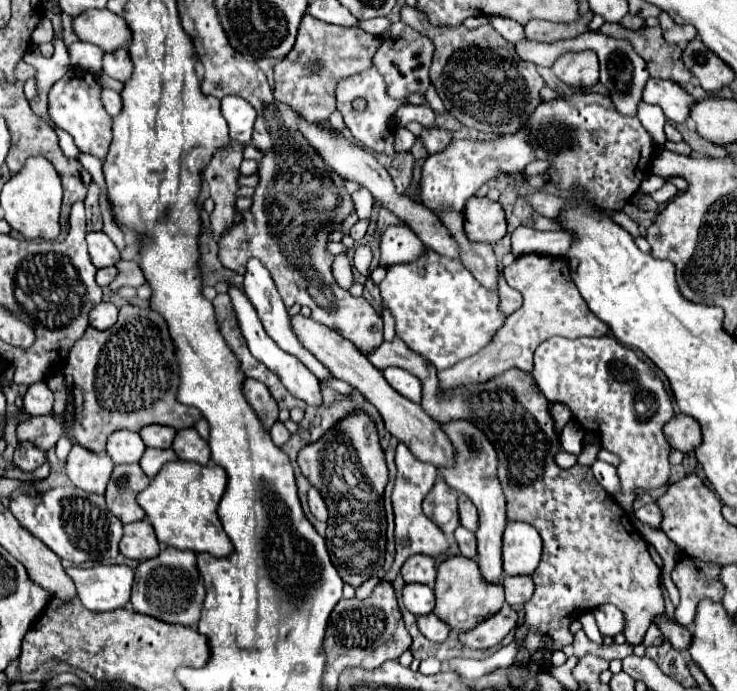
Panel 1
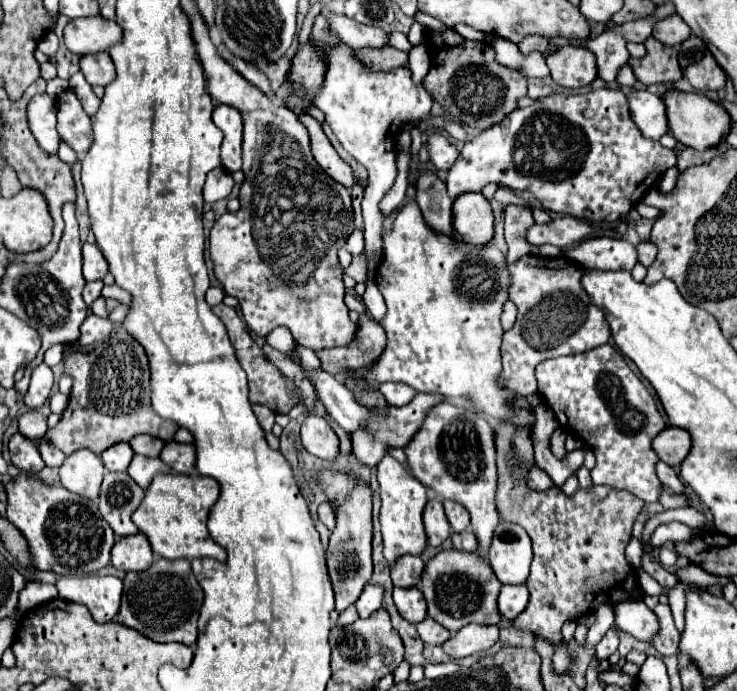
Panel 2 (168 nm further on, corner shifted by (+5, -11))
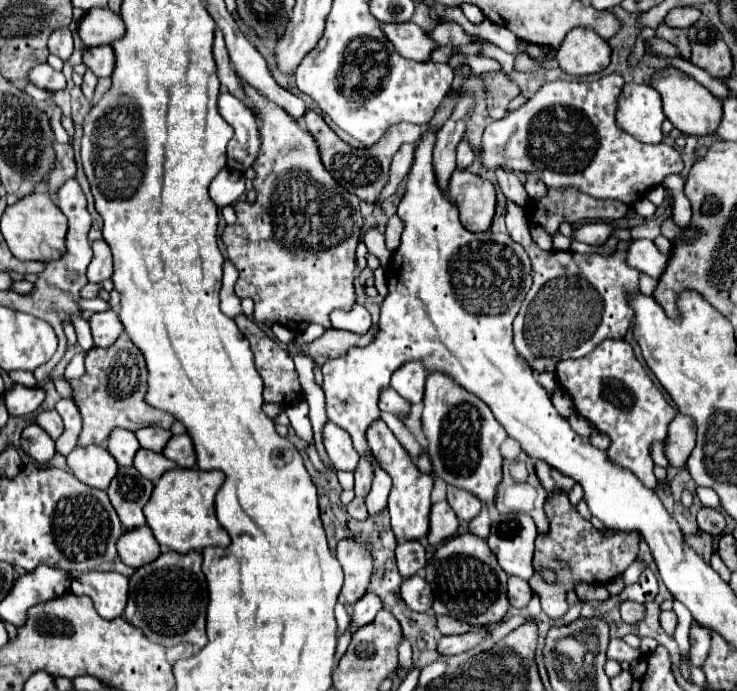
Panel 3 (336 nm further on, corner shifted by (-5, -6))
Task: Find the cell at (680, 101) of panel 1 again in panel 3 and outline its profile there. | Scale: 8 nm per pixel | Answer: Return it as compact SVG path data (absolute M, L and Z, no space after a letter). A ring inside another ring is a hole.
M625 84L619 94L617 126L645 144L661 142L661 122L665 120L661 96L649 84Z

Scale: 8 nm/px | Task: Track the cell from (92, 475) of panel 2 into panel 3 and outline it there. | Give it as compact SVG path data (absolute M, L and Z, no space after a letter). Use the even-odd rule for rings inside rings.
M77 446L67 454L67 466L81 482L105 490L113 480L119 464L103 446Z

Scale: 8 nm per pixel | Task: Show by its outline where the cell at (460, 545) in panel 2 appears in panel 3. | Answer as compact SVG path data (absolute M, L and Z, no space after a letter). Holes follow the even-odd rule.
M487 506L481 510L479 516L475 516L471 522L469 522L469 532L481 536L481 538L487 538L489 536L489 512L487 512Z

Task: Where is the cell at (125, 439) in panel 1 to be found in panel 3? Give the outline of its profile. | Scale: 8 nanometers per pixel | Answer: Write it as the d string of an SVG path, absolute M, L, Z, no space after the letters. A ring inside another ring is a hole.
M115 428L109 434L109 452L113 454L113 458L117 460L119 466L131 466L139 448L141 446L131 430Z

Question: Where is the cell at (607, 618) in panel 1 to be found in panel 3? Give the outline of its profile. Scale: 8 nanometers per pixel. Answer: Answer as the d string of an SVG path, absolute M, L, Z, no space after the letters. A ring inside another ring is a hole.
M613 638L609 642L609 650L607 650L607 658L609 660L615 660L615 662L633 662L639 656L641 656L641 650L639 648L631 648L621 638Z

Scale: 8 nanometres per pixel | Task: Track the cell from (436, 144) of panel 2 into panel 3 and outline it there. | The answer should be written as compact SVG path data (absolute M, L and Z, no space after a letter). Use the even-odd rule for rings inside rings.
M463 140L459 146L457 146L457 168L467 168L475 162L475 152L473 148Z

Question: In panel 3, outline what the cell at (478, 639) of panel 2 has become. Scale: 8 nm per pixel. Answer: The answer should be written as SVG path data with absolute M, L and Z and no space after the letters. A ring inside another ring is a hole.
M481 630L467 632L467 634L461 634L461 636L441 636L441 640L437 642L437 652L443 654L443 656L461 654L461 652L475 648L483 640L485 640L485 632L481 632Z

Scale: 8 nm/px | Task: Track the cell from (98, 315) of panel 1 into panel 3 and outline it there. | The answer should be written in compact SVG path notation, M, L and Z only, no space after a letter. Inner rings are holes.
M113 310L93 314L89 324L91 324L95 346L99 346L99 348L113 346L115 340L119 338L119 334L123 332L123 324L119 322L119 316Z

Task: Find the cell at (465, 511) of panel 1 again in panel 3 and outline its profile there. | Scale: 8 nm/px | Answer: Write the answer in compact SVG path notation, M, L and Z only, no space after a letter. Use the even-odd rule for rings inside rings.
M447 486L447 502L457 518L465 522L475 518L481 510L479 498L475 498L475 494L467 494L467 490L459 490L457 486Z

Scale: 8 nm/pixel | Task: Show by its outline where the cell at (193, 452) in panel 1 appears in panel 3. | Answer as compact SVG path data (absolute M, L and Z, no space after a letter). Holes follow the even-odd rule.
M179 434L179 436L173 436L167 446L163 448L163 456L177 462L179 466L183 468L193 468L197 464L197 456L195 456L195 450L193 450L193 442L187 434Z

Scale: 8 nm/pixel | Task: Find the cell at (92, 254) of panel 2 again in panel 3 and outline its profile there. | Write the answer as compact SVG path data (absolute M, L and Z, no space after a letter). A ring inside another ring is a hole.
M103 240L93 242L93 260L87 268L87 278L93 284L101 284L103 280L111 278L113 274L113 258L111 258L111 248Z

